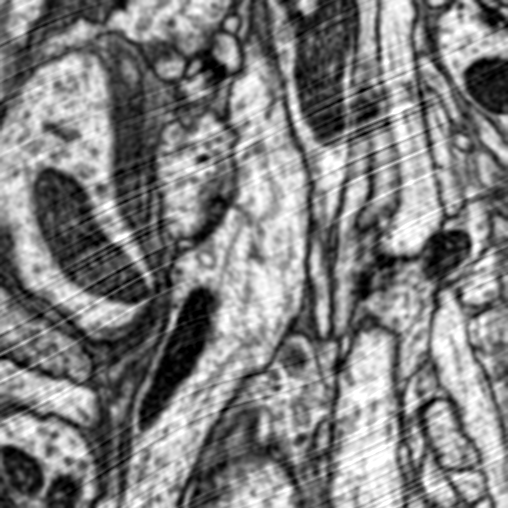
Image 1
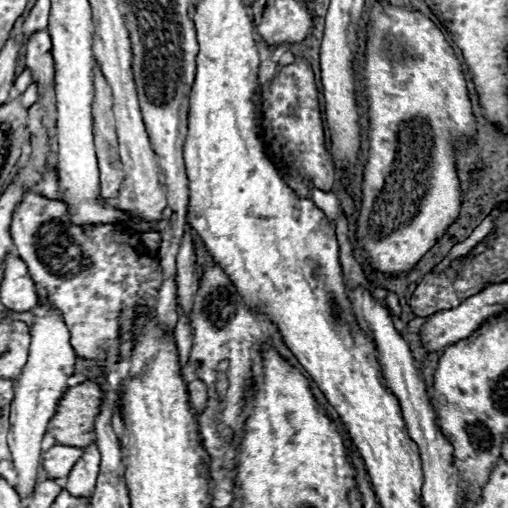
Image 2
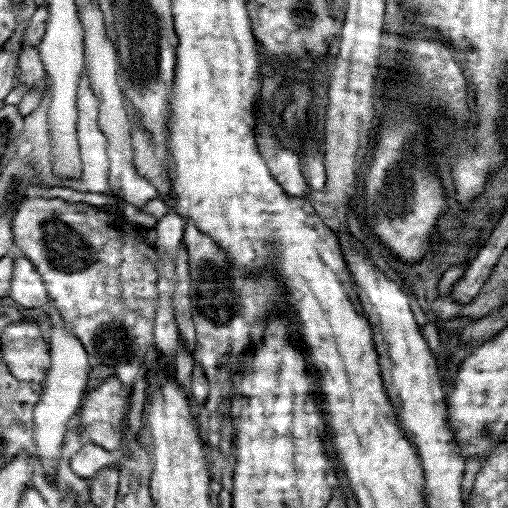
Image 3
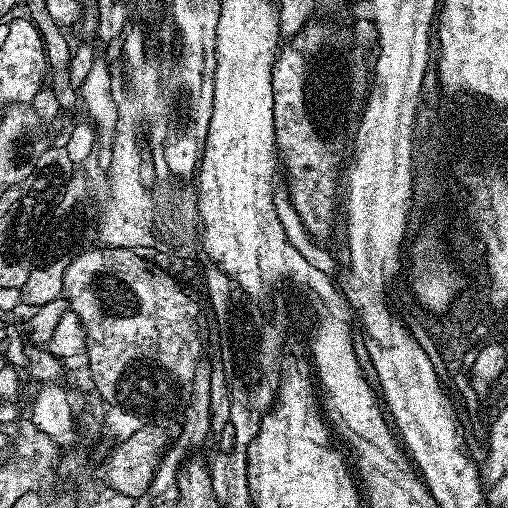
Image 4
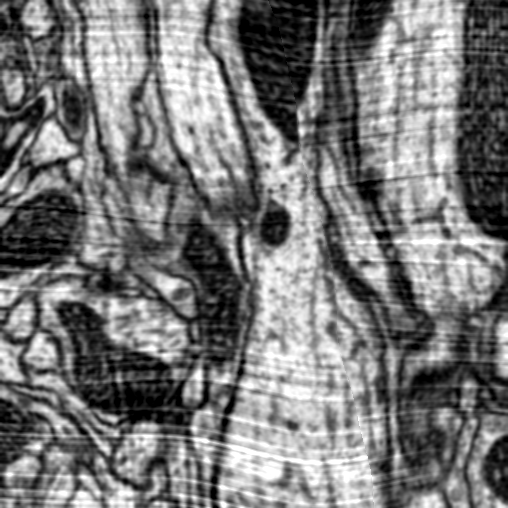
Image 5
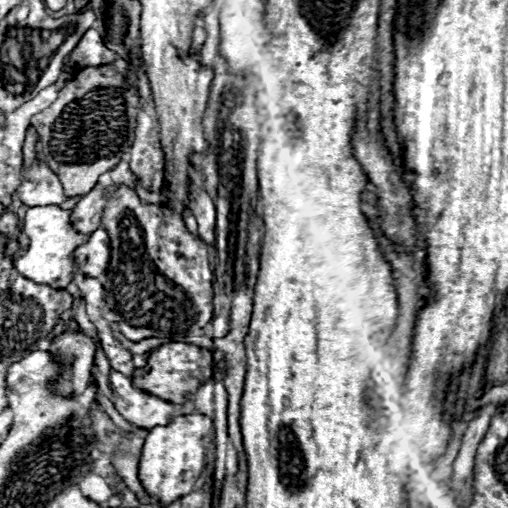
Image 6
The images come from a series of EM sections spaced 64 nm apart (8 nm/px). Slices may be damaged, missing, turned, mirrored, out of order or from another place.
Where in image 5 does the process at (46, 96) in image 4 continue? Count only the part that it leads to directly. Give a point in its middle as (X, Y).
(15, 88)

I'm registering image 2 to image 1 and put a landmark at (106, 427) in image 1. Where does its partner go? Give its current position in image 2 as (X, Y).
(409, 363)

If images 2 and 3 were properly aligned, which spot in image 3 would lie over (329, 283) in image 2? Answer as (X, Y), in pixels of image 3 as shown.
(342, 274)

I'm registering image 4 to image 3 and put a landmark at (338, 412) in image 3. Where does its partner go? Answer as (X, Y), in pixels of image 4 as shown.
(368, 486)

